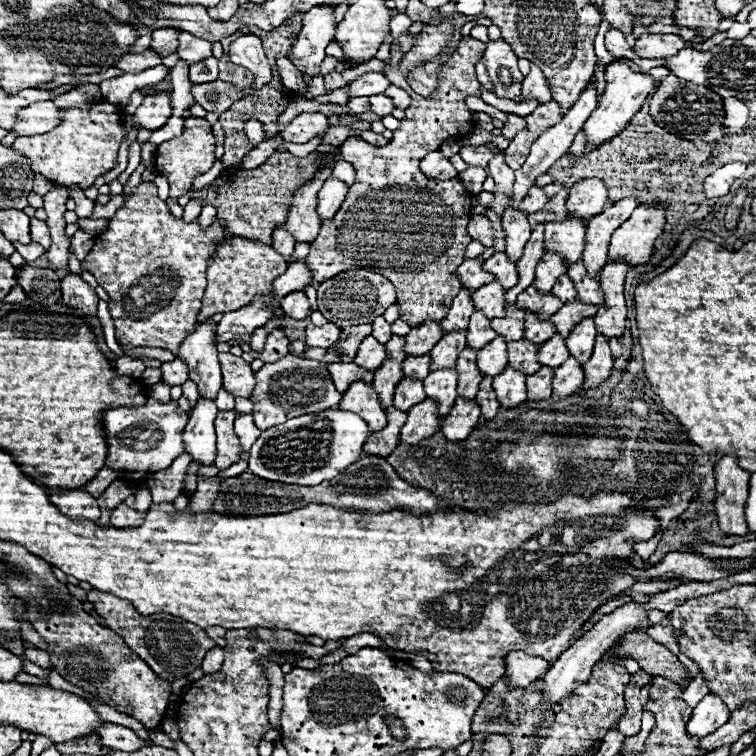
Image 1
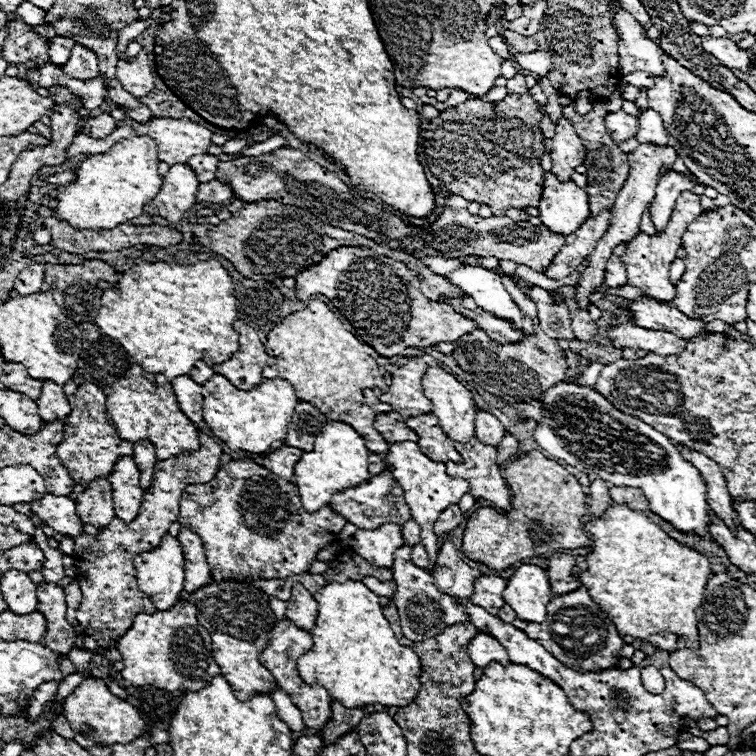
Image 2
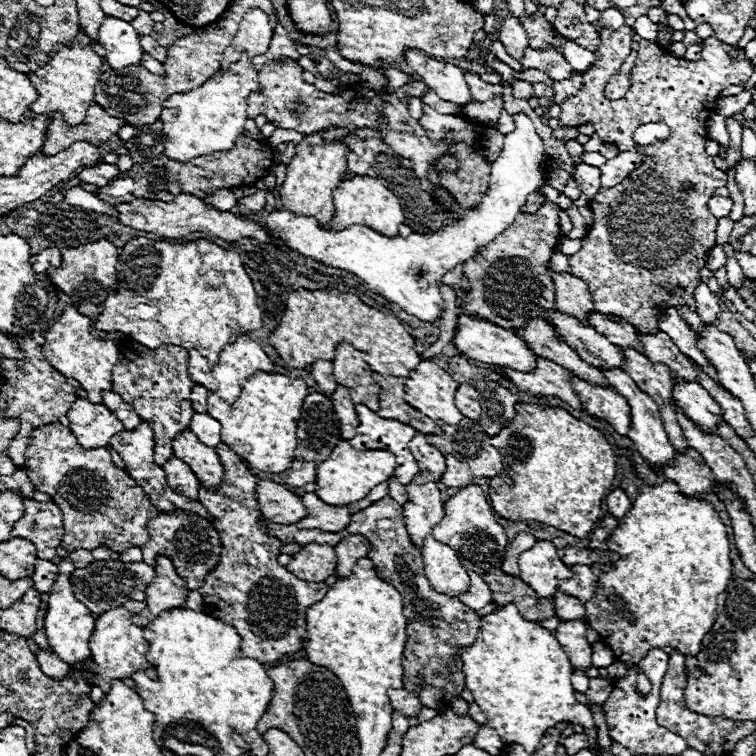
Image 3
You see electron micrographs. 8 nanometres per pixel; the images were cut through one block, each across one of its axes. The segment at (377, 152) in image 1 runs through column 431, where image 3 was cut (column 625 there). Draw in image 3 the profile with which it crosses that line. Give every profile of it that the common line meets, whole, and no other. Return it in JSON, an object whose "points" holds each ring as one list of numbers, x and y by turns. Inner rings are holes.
{"points":[[714,36,706,38,704,50,710,50,710,54,690,62,674,58,650,40,638,40,638,60,632,70,632,86,624,98,608,100,596,90,588,96,588,88,584,86,576,96,560,104,562,114,558,120,562,124,580,126,590,122,600,138,614,138,616,142,612,144,616,144,620,152,636,150,644,156,644,164,626,180,616,184,616,188,600,188,594,196,590,202,594,214,592,228,588,230,582,248,570,256,572,274,588,284,596,312,620,316,638,332,660,332,656,316,662,316,666,296,652,288,652,284,680,282,688,288,684,294,684,300,688,302,680,304,686,304,696,312,692,294,696,284,700,284,700,270,706,266,708,254,716,246,714,230,718,220,708,214,706,200,700,198,708,198,714,188,726,186,726,174,714,166,712,158,704,150,706,120,714,112,714,102,724,88,742,84,752,76,752,64,748,60,732,60,722,48,722,42],[648,122,670,126,670,138,654,142,652,146,634,144,634,130],[684,184,692,184,694,190,684,192]]}

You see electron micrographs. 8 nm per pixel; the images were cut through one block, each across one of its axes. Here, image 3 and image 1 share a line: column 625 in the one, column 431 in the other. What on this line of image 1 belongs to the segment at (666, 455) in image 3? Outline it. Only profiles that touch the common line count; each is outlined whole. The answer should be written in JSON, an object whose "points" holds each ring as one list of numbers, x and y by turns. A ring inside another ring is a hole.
{"points":[[444,368,444,370,434,370,428,374,424,380,424,390,428,398,434,398,440,404,440,418,450,412,454,406,454,400,458,398,458,372,454,368]]}

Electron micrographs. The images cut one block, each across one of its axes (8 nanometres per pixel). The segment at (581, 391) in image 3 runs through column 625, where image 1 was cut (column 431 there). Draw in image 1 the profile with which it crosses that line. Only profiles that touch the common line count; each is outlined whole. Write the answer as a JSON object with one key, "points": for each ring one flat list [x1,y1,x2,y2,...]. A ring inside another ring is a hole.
{"points":[[426,398,420,404,414,404,408,410,408,420,402,426,400,440,406,444,418,444,420,440,436,434,438,430,438,402,432,398]]}

